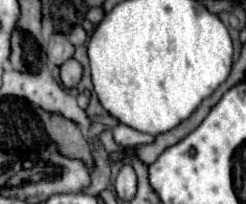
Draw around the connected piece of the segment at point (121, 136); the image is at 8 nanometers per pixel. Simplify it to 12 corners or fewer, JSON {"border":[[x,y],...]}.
{"border":[[123,123],[113,127],[121,147],[151,143],[153,135],[133,131]]}

